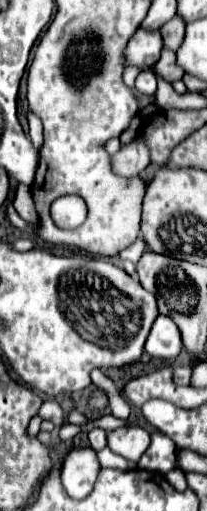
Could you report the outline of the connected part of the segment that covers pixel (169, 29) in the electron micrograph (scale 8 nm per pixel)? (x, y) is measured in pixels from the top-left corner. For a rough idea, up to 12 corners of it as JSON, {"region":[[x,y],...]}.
{"region":[[173,17],[159,31],[165,49],[177,51],[185,35],[181,17]]}

